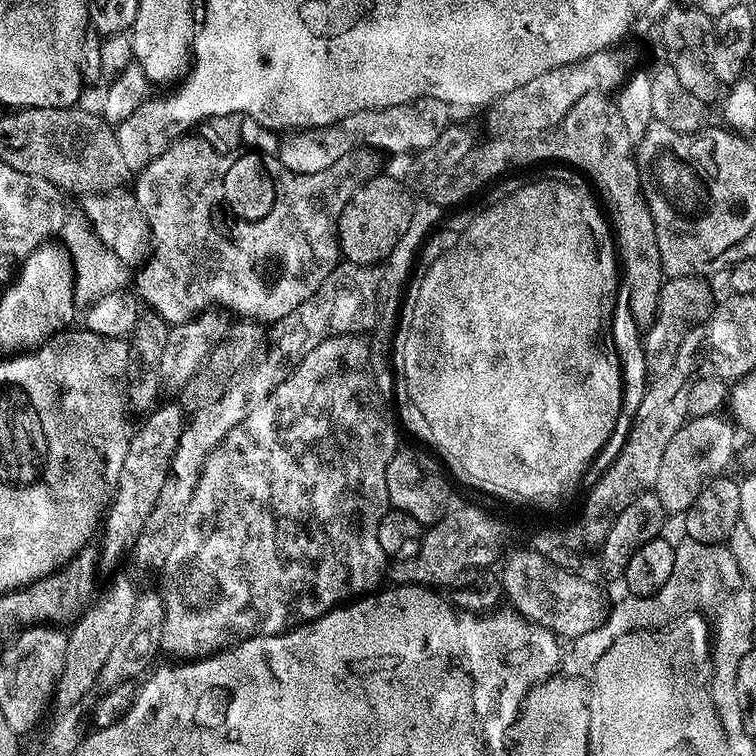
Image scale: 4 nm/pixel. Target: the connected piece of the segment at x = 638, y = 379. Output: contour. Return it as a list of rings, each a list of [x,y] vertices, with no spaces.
[[[620,290],[616,296],[616,309],[611,309],[610,324],[612,320],[612,344],[616,347],[615,359],[618,361],[620,370],[620,382],[622,391],[620,394],[620,416],[614,422],[614,430],[610,430],[610,438],[598,450],[596,457],[588,463],[588,468],[584,472],[583,479],[588,482],[595,482],[614,466],[614,458],[622,454],[622,446],[626,446],[626,438],[630,434],[632,420],[638,414],[638,406],[642,406],[642,398],[646,394],[650,383],[648,367],[646,366],[646,354],[644,353],[644,338],[638,322],[634,322],[634,314],[630,314],[630,294],[626,290]]]

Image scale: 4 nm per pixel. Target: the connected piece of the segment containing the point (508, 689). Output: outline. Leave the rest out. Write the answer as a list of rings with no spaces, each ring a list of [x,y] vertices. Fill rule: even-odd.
[[[514,610],[508,612],[489,611],[487,614],[464,614],[458,619],[458,634],[460,635],[460,651],[466,661],[468,677],[472,680],[472,697],[474,698],[474,710],[478,717],[479,727],[483,732],[485,745],[492,746],[496,743],[496,736],[502,734],[505,724],[512,720],[514,714],[518,714],[518,706],[531,680],[541,676],[548,679],[548,668],[556,664],[556,647],[554,642],[557,637],[532,624],[524,616],[520,616]]]

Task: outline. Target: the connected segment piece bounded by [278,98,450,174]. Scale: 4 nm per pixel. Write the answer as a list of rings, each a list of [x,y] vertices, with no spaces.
[[[422,98],[402,106],[362,110],[325,128],[306,128],[285,135],[281,139],[284,141],[280,144],[278,158],[282,166],[286,166],[286,170],[294,174],[318,174],[329,166],[334,166],[338,158],[355,152],[357,148],[397,148],[400,152],[415,154],[438,142],[440,135],[448,129],[448,112],[450,113],[450,106],[446,102],[438,102],[438,98]]]

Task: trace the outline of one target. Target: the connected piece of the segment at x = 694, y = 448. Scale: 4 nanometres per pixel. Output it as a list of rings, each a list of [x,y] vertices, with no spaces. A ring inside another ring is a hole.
[[[720,414],[691,417],[666,448],[654,489],[665,513],[683,514],[694,502],[694,498],[698,498],[705,484],[727,469],[724,467],[731,462],[732,455],[736,452],[737,429],[731,419],[723,420],[722,417]]]

